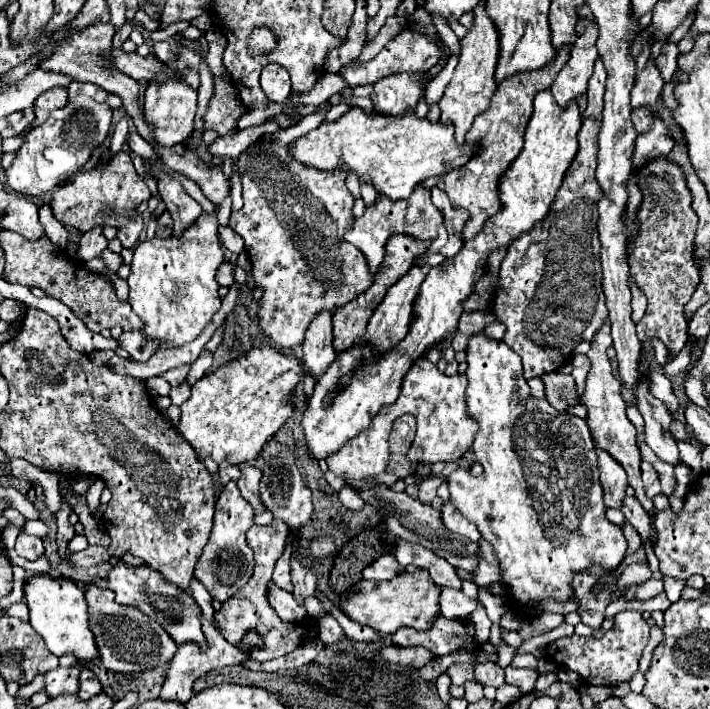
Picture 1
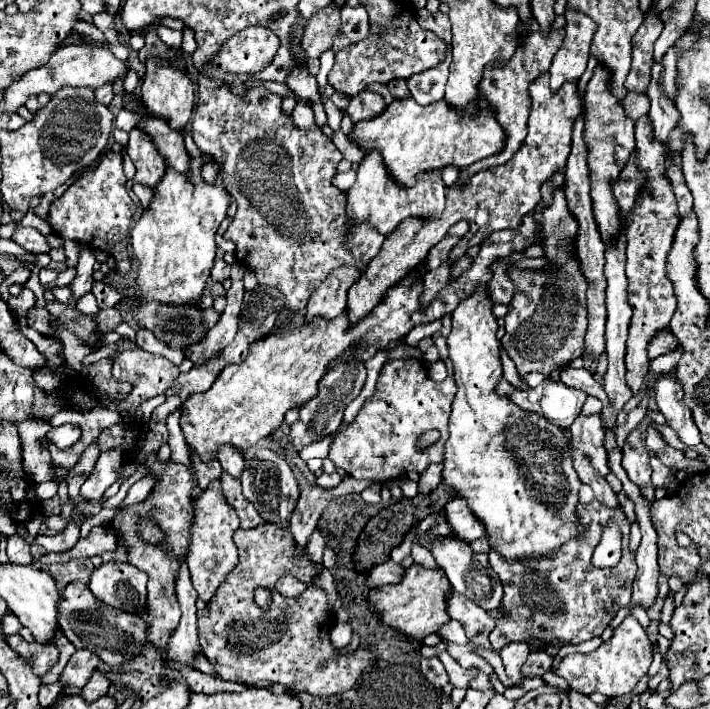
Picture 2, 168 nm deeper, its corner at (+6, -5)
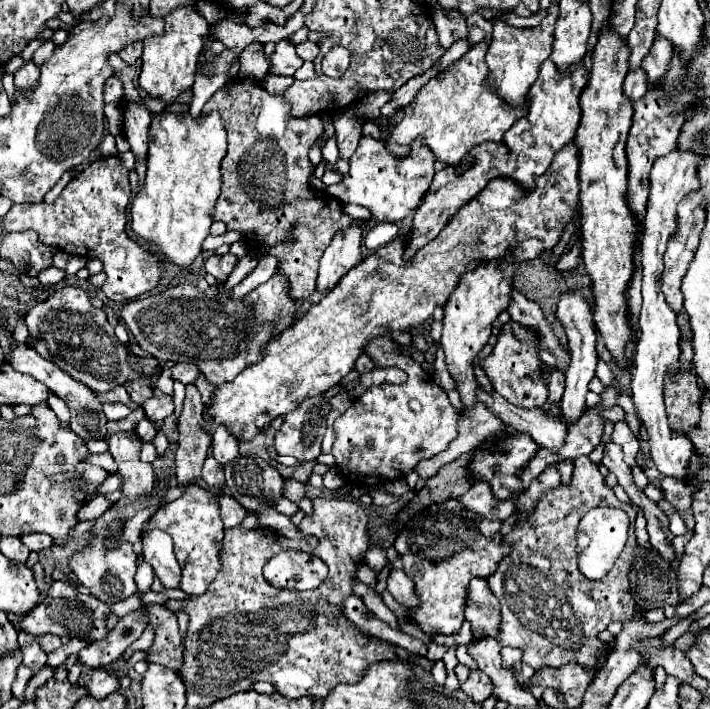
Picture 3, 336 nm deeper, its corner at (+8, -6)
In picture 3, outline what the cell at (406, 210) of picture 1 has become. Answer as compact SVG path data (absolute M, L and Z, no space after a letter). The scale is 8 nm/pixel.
M362 136L356 152L350 158L348 176L342 178L340 184L328 186L326 194L342 202L368 208L376 220L400 222L414 208L418 208L424 192L428 190L428 184L432 182L434 162L436 158L432 156L432 150L424 148L422 144L412 144L412 152L404 156L404 160L396 160L396 156L392 156L388 148L384 148L384 140Z

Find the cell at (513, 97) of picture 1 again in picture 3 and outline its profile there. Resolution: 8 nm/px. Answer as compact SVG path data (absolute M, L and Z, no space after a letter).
M550 2L548 16L534 28L516 28L506 24L502 18L494 22L492 42L486 54L486 64L490 68L490 76L486 80L488 86L494 88L494 92L506 100L512 106L522 106L526 100L526 94L532 86L532 82L538 76L540 64L550 56L552 52L552 40L554 40L554 22L558 20L558 2Z

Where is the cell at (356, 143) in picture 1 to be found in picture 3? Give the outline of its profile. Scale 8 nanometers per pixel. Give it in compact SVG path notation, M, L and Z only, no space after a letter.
M486 42L472 46L458 62L454 62L454 66L446 68L440 76L430 78L430 82L420 88L414 102L400 108L404 110L404 118L386 136L388 150L396 158L406 156L410 152L410 144L420 140L420 144L428 146L444 164L458 164L474 146L482 142L502 142L504 132L514 124L514 120L526 114L528 100L522 108L508 106L504 100L500 100L500 96L496 96L496 92L486 88L486 52Z

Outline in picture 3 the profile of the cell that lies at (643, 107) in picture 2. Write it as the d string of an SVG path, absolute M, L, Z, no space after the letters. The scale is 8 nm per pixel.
M638 68L638 70L630 70L626 74L626 80L624 80L624 94L636 102L644 96L644 92L648 90L648 76L644 76L644 70Z

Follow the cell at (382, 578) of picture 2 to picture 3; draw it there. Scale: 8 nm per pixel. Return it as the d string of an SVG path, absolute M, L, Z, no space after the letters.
M392 570L388 576L388 592L394 596L394 600L406 608L416 608L420 604L416 592L414 592L414 582L410 576L406 576L404 570Z

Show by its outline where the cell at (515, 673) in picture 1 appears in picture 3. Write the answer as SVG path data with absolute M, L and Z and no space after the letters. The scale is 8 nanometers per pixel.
M502 648L502 660L504 660L504 666L520 664L520 660L522 660L520 648Z

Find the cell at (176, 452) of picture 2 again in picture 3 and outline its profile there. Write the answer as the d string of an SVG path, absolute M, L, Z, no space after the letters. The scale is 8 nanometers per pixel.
M174 382L174 406L176 406L174 414L176 414L176 416L180 416L180 412L182 412L184 394L186 394L186 386L184 386L184 384L180 384L180 382Z

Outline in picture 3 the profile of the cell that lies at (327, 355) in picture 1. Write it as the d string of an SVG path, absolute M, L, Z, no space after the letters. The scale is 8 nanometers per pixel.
M352 224L352 228L344 228L344 232L338 232L332 238L332 244L328 244L322 260L320 260L320 272L318 272L318 290L330 290L334 284L356 264L362 262L360 244L362 244L364 230L358 224Z

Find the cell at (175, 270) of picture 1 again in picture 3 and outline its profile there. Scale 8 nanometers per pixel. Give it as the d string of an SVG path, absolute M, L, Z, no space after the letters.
M188 112L152 114L148 130L148 160L146 160L148 170L142 188L132 198L132 230L140 238L158 244L160 252L164 252L164 256L168 256L178 266L190 266L202 252L202 242L208 236L212 224L210 214L220 194L220 180L222 180L220 162L224 156L226 156L226 132L218 112L200 114L198 118L192 118Z

